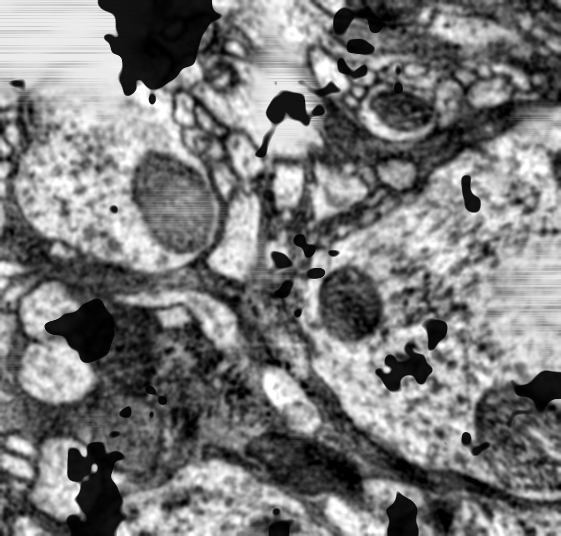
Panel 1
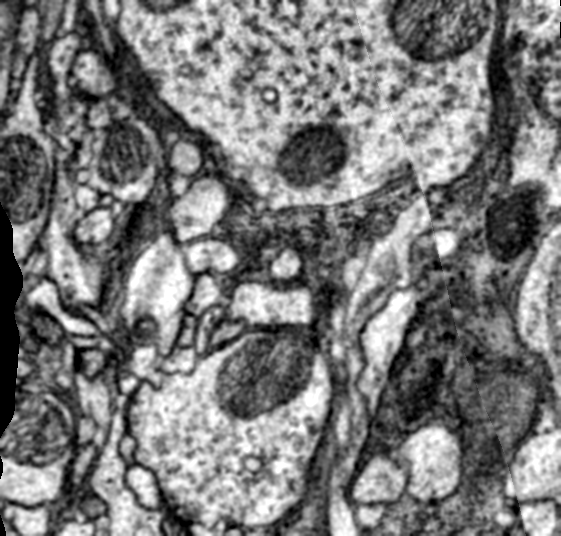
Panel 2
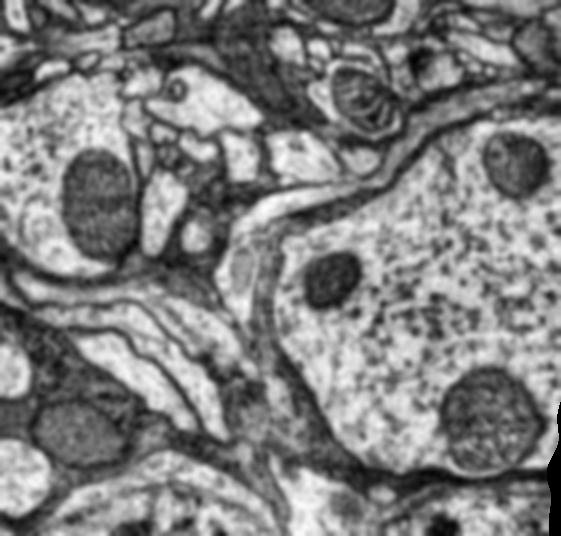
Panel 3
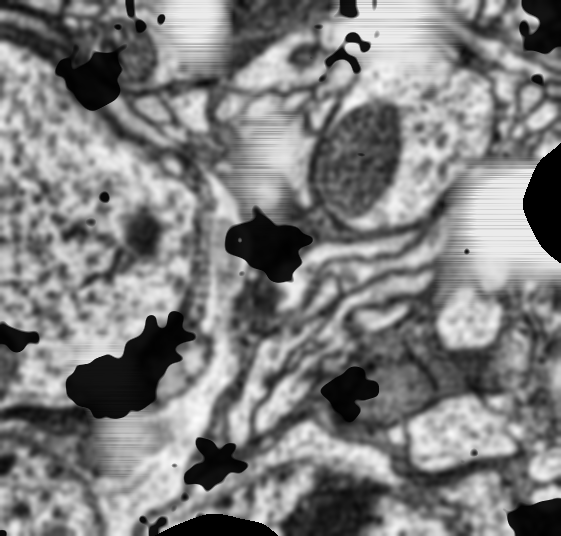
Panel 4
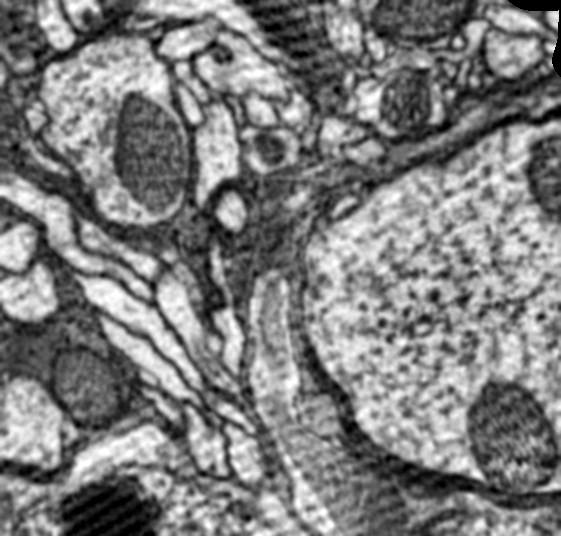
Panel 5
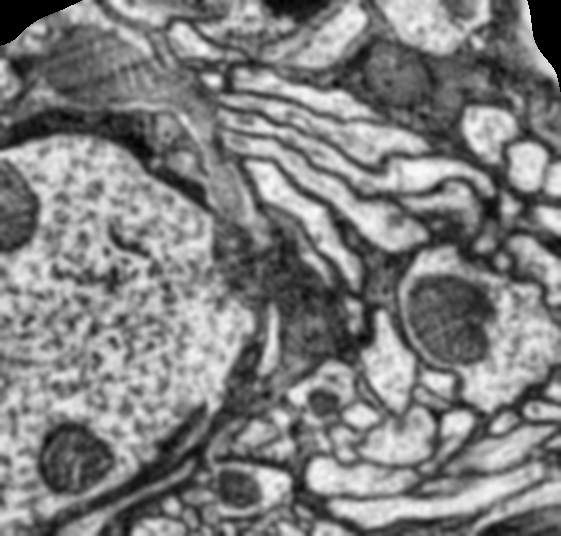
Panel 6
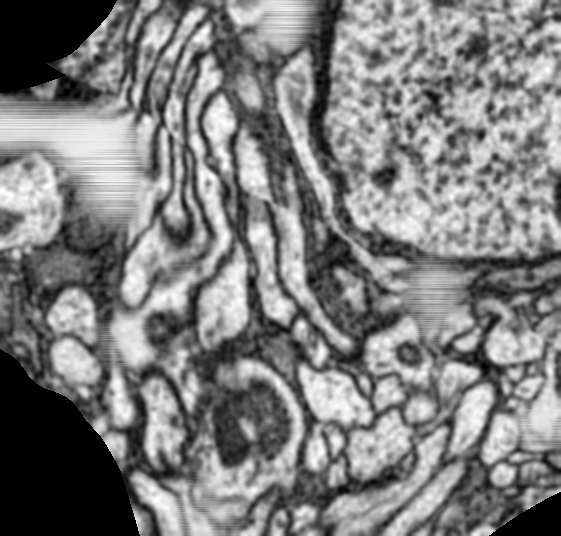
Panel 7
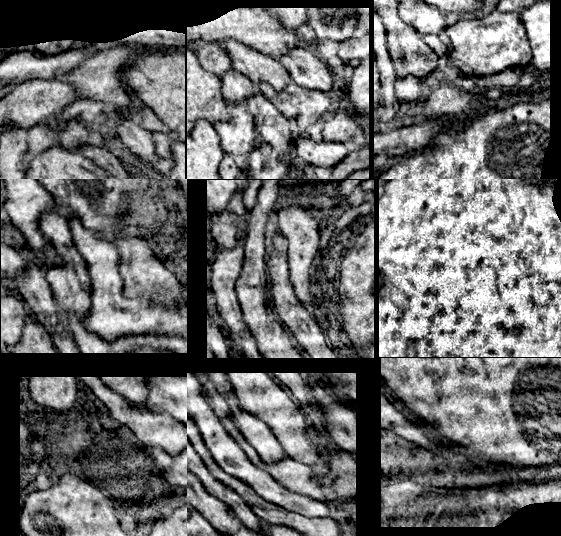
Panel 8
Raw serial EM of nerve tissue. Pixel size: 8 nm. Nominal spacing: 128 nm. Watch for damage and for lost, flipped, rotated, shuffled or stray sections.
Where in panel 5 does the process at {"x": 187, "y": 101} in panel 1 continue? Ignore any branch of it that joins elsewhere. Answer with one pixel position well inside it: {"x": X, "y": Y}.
{"x": 182, "y": 70}

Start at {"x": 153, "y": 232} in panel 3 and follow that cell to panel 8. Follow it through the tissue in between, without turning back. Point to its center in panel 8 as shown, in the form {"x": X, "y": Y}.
{"x": 192, "y": 173}

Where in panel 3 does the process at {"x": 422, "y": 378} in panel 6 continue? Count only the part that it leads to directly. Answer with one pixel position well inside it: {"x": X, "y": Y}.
{"x": 143, "y": 156}

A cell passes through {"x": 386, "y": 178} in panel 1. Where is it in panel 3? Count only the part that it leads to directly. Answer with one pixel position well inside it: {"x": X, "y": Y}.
{"x": 360, "y": 160}

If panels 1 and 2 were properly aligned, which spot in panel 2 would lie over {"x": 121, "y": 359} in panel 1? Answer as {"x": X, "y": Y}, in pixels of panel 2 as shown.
{"x": 418, "y": 390}

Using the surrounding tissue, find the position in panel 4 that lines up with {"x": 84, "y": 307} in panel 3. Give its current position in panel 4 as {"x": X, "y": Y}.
{"x": 376, "y": 265}

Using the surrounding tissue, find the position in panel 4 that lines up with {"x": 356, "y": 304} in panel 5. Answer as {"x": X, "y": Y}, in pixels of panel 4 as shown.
{"x": 141, "y": 247}

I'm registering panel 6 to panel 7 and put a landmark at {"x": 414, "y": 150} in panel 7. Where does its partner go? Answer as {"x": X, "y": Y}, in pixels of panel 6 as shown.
{"x": 161, "y": 290}

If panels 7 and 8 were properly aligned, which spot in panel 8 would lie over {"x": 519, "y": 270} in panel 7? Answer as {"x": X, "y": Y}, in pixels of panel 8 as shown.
{"x": 426, "y": 131}

